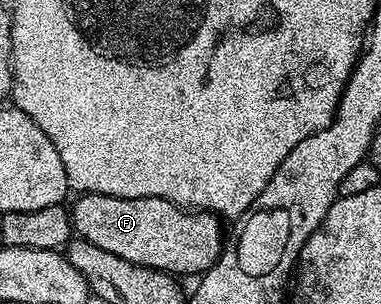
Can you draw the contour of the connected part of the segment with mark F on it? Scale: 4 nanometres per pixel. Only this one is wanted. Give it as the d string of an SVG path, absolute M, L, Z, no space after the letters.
M78 194L75 197L74 206L69 207L70 220L74 224L74 234L84 239L88 244L96 244L96 248L104 248L104 252L113 252L116 256L120 256L120 260L128 260L128 264L140 264L148 268L156 268L163 270L166 274L175 276L183 276L182 274L194 274L193 276L201 276L206 273L208 268L212 268L212 264L216 264L216 260L222 255L224 249L224 237L222 238L222 226L219 215L208 210L191 210L187 212L183 207L172 204L163 198L117 198L111 194Z

